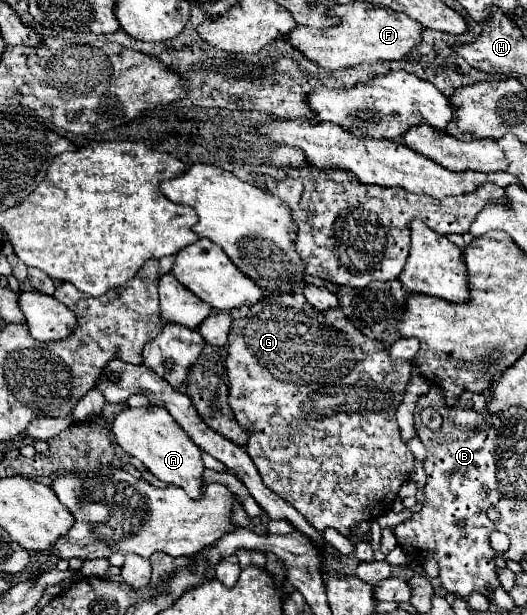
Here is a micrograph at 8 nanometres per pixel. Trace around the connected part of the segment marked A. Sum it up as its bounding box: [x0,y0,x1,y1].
[111,405,203,499]

